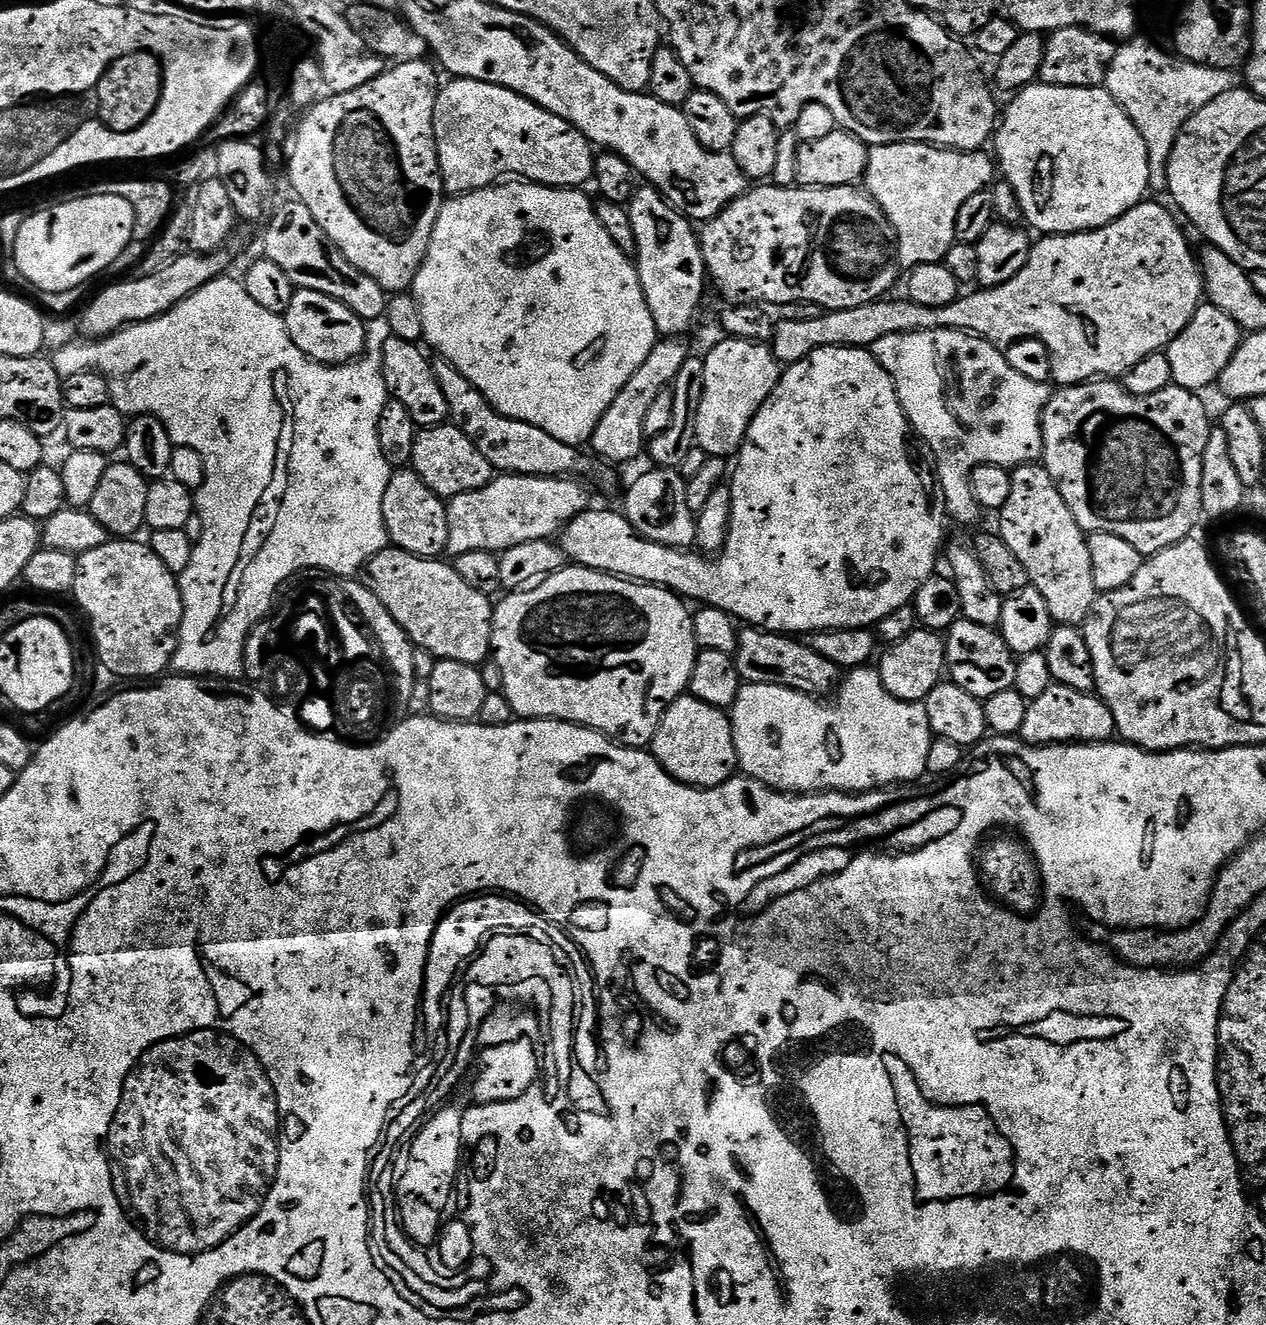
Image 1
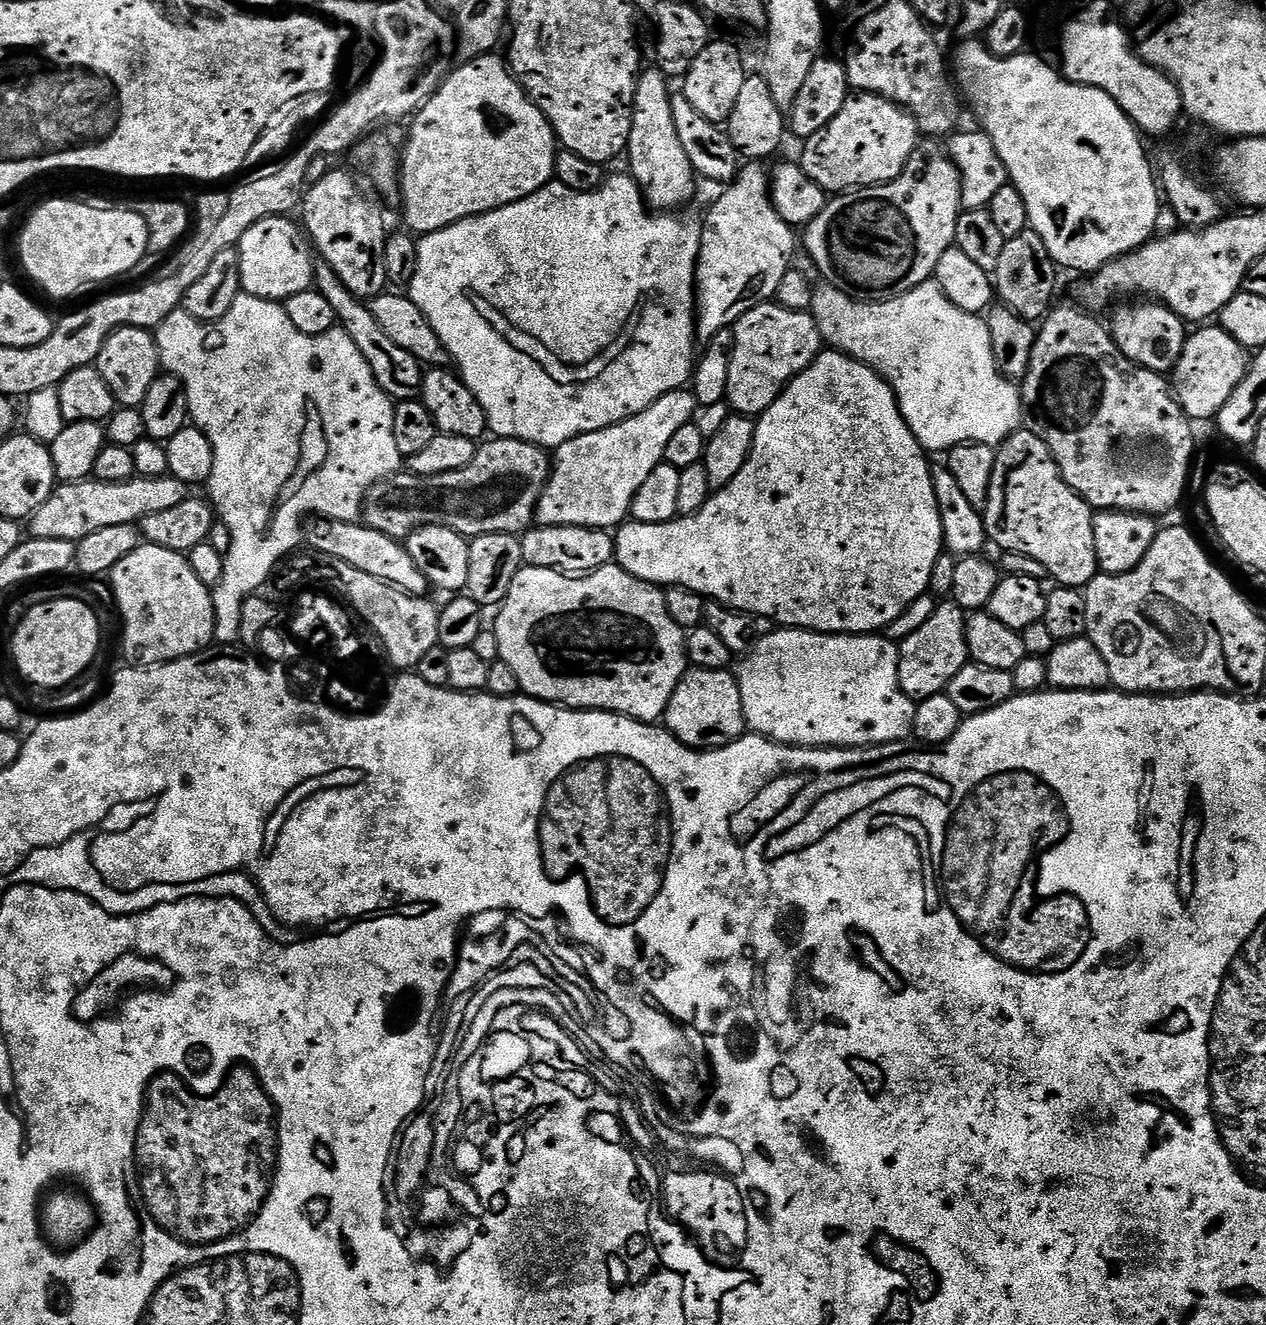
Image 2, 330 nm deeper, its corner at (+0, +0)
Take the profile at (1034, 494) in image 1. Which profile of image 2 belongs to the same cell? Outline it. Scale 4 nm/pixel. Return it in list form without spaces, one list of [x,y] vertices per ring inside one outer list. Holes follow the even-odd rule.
[[[1017,430],[999,445],[994,474],[990,478],[988,504],[982,509],[984,528],[988,539],[1004,552],[1026,554],[1038,558],[1046,566],[1049,577],[1065,588],[1083,589],[1098,575],[1094,550],[1094,509],[1062,478],[1060,467],[1052,457],[1052,451],[1038,438],[1038,434]]]

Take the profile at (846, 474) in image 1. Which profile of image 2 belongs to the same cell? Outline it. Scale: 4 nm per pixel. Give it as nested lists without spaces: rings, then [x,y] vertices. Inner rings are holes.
[[[835,350],[821,351],[816,361],[802,370],[784,388],[784,393],[756,420],[756,433],[746,466],[738,470],[738,478],[730,486],[713,491],[712,497],[693,516],[677,515],[665,524],[647,524],[629,519],[615,529],[615,563],[634,578],[657,586],[689,588],[709,601],[722,604],[729,610],[749,612],[751,616],[765,616],[768,620],[786,628],[802,628],[805,632],[827,632],[846,636],[876,634],[886,630],[898,614],[918,597],[929,591],[934,562],[945,551],[942,518],[938,510],[938,498],[934,494],[934,482],[929,457],[919,440],[904,420],[900,407],[888,385],[880,375],[861,360]]]

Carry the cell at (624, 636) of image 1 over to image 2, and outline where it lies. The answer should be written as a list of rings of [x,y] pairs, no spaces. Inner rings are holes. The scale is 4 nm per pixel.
[[[615,562],[606,565],[604,568],[599,568],[597,572],[580,575],[525,566],[514,578],[514,583],[510,585],[510,594],[505,598],[503,604],[499,605],[496,614],[494,631],[498,638],[500,659],[506,662],[506,666],[510,666],[510,670],[514,670],[514,674],[518,677],[520,683],[521,693],[532,697],[533,700],[542,700],[549,704],[573,710],[615,712],[618,716],[629,716],[632,720],[656,722],[663,717],[678,682],[689,667],[688,651],[684,645],[686,632],[685,629],[678,626],[678,622],[674,622],[674,618],[670,618],[670,610],[666,610],[664,592],[657,585],[648,584],[644,580],[634,578]]]

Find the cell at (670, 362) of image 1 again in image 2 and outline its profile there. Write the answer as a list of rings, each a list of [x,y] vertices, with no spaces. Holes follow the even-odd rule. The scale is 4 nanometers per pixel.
[[[748,162],[736,173],[736,179],[702,216],[702,238],[696,263],[696,334],[701,341],[713,340],[724,328],[732,328],[754,306],[769,303],[775,297],[782,274],[789,270],[791,256],[798,249],[798,236],[776,212],[768,190],[769,169],[760,162]]]

